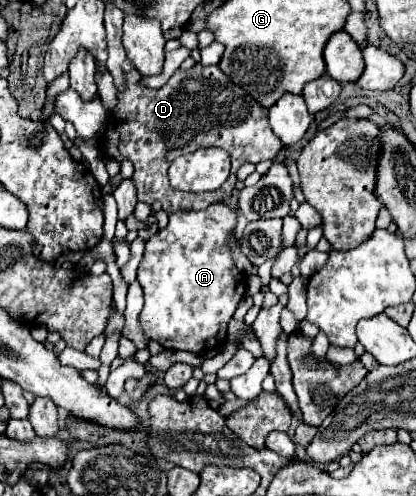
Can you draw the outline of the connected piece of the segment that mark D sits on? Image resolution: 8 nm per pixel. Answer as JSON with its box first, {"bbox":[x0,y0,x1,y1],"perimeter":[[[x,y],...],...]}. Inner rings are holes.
{"bbox":[102,61,282,213],"perimeter":[[[124,61],[126,93],[118,95],[118,105],[110,113],[108,129],[102,135],[104,153],[116,161],[130,159],[134,163],[134,185],[138,189],[138,201],[148,205],[160,203],[166,213],[206,209],[212,203],[220,203],[232,195],[236,187],[236,171],[244,163],[260,163],[274,159],[282,149],[282,139],[270,129],[266,109],[256,103],[248,93],[238,89],[220,71],[218,65],[204,67],[196,63],[188,71],[176,71],[164,87],[146,89],[138,85],[138,71]],[[198,147],[220,147],[230,153],[232,171],[226,183],[210,193],[182,193],[170,187],[166,169],[180,157],[194,153]]]}

